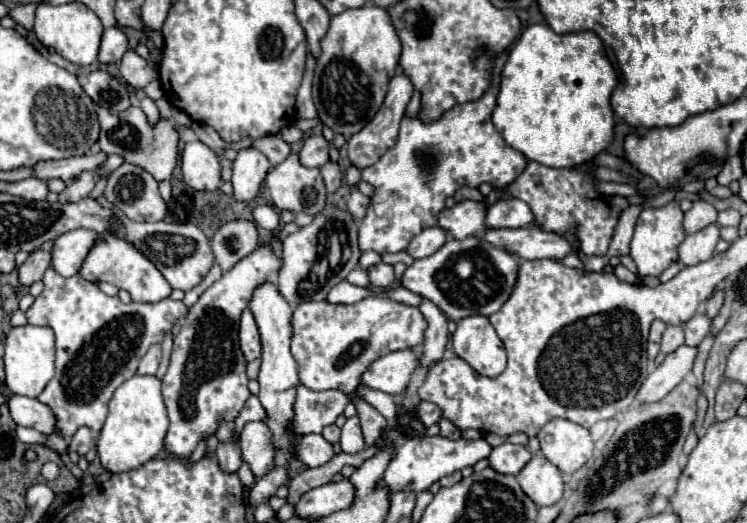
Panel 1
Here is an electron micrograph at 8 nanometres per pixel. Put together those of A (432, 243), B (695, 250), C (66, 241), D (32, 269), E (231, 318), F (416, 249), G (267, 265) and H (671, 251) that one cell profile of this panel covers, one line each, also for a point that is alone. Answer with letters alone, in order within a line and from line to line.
A F
B
C
D
E G
H

